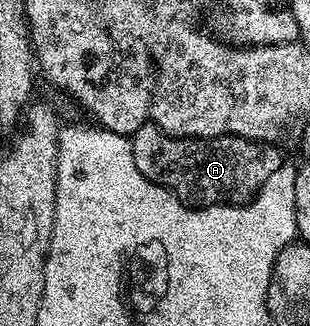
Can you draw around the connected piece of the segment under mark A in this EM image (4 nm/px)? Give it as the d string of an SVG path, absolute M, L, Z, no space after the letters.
M142 125L130 143L136 167L152 183L169 189L183 203L245 203L269 185L272 171L284 167L283 150L243 137L171 137L156 125Z

